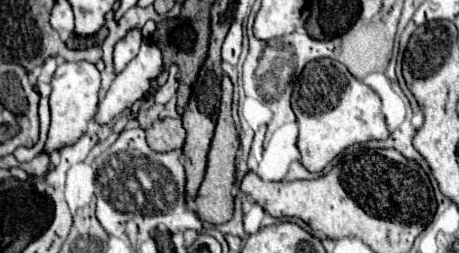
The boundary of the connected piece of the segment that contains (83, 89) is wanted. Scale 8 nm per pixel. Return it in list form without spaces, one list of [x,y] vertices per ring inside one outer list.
[[[77,61],[77,63],[61,63],[51,79],[51,127],[49,127],[49,139],[45,143],[45,153],[51,155],[53,151],[59,151],[63,147],[75,145],[83,133],[89,127],[89,121],[97,113],[97,95],[99,95],[99,71],[89,61]]]

